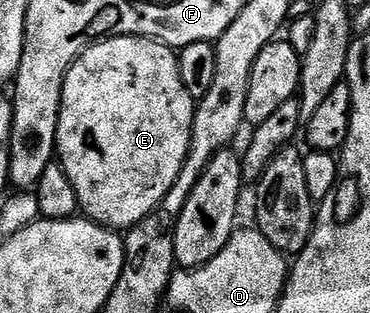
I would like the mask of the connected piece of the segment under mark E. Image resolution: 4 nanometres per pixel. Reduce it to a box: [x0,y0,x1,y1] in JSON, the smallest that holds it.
[57,34,196,231]

